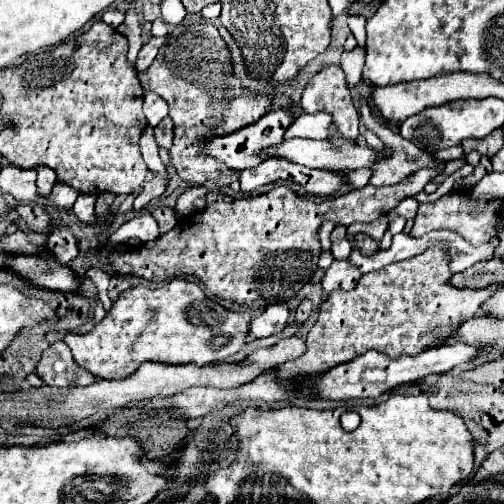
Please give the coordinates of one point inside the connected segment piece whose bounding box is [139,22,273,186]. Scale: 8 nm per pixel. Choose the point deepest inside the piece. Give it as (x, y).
(205, 100)

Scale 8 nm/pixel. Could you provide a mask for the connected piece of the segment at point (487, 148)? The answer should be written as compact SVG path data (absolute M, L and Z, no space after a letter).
M495 130L493 134L485 136L485 138L481 138L481 140L469 138L469 140L461 142L461 146L463 146L465 154L467 154L469 150L477 150L481 156L491 158L491 156L495 156L495 154L501 150L501 146L503 146L503 132L501 132L501 130Z

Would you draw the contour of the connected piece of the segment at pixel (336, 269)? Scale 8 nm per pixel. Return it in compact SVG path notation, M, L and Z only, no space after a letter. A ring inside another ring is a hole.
M337 260L337 262L325 272L323 288L325 288L325 292L333 292L333 290L339 290L339 288L351 290L351 288L357 284L359 278L361 278L361 272L359 272L357 268L349 264L347 260Z

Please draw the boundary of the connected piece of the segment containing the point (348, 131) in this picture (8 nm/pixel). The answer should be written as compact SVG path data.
M331 64L317 72L305 86L301 106L305 112L329 112L345 138L359 136L359 112L353 106L349 88L345 86L345 74L341 66Z

